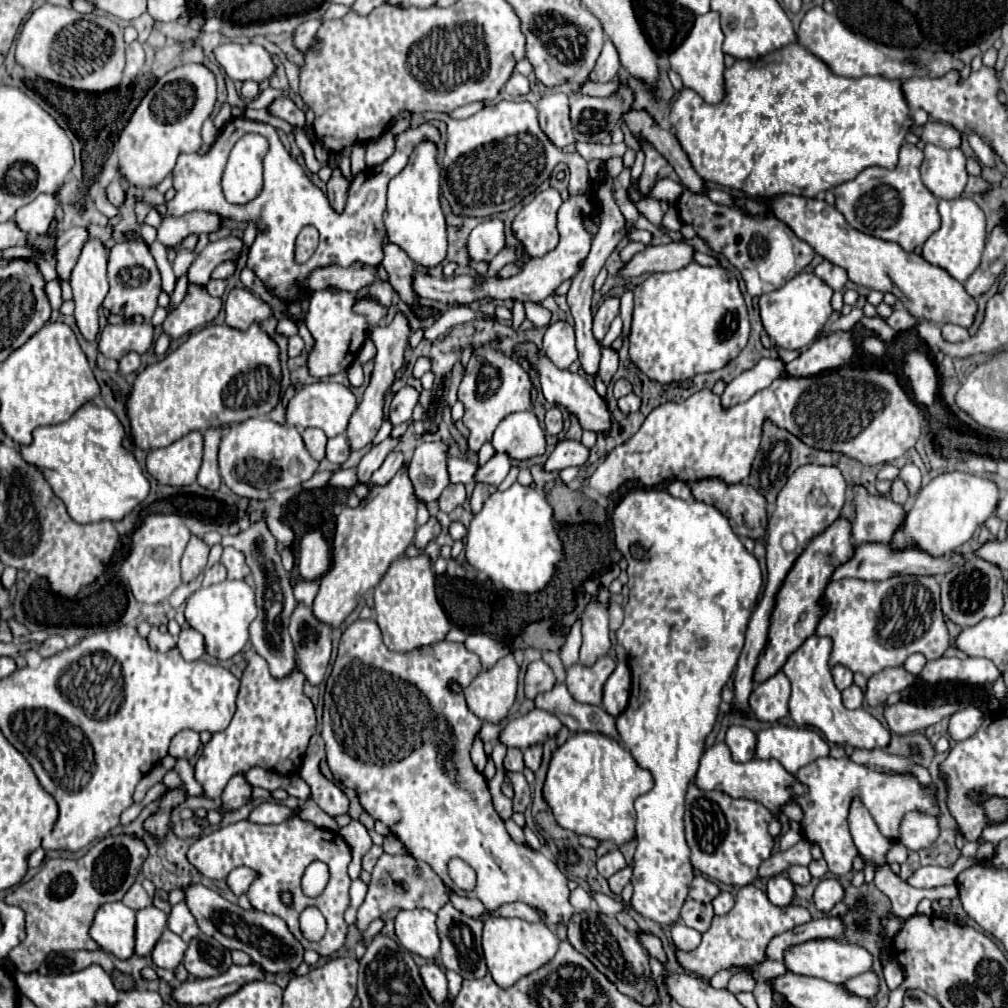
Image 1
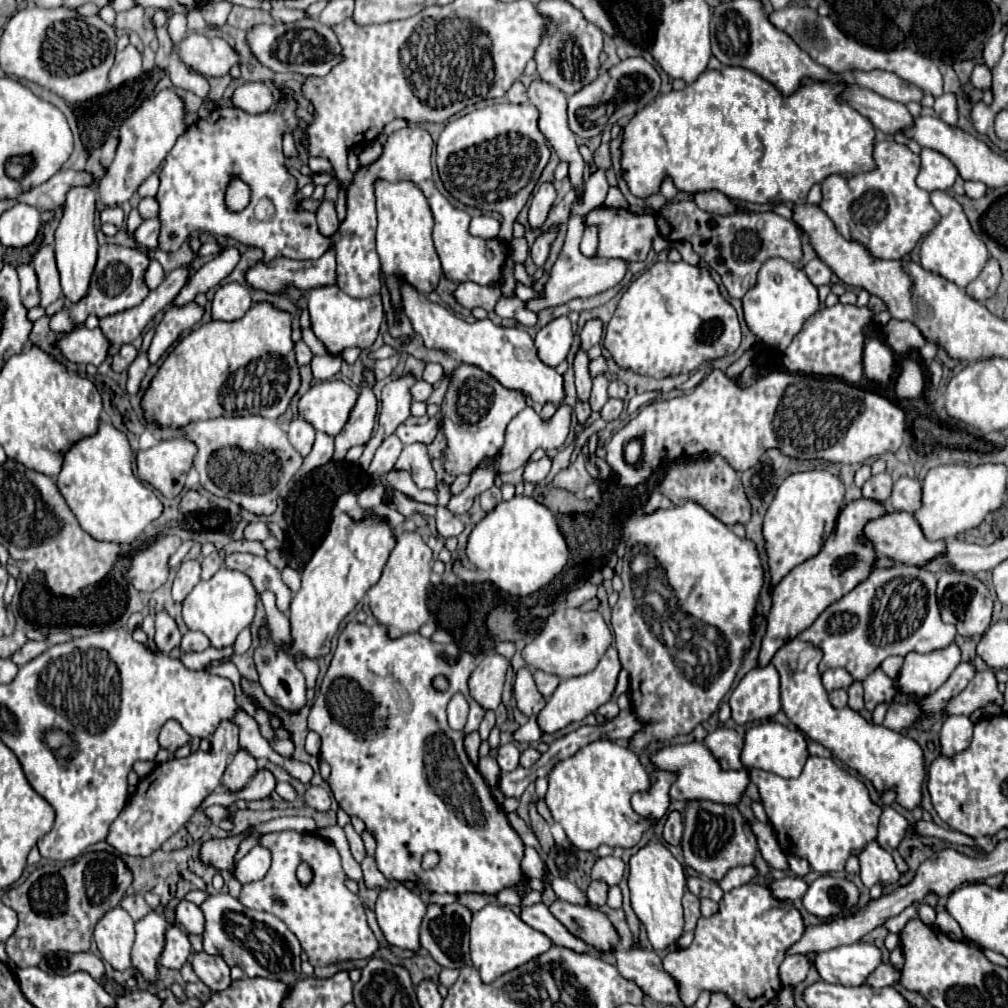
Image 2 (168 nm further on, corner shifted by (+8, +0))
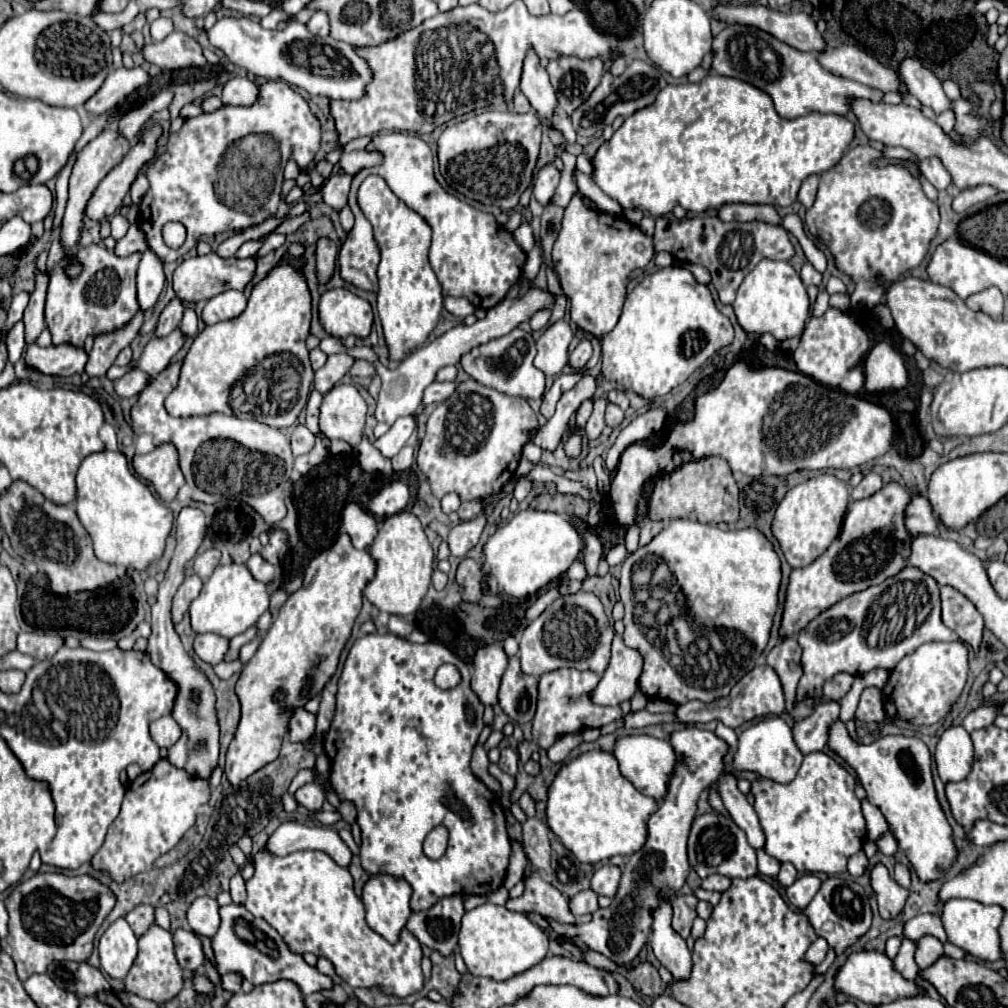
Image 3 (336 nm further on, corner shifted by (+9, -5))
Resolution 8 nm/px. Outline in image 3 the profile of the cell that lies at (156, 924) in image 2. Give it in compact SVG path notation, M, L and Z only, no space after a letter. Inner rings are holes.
M153 925L145 935L139 937L139 955L125 977L125 989L155 1003L167 1003L179 995L179 991L183 989L183 981L185 975L175 957L171 933L161 929L159 925Z

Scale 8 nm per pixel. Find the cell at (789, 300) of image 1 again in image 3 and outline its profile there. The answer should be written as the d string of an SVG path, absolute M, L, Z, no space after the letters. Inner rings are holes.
M763 259L743 279L741 287L737 289L737 299L733 301L733 309L739 325L747 333L755 335L773 333L779 341L783 341L803 333L803 327L809 319L809 297L799 273L791 267L791 263Z

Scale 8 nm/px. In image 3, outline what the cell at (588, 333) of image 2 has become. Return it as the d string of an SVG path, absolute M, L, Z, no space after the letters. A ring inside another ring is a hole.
M583 339L583 341L571 351L571 355L569 355L569 365L571 365L577 373L581 373L581 371L585 369L587 361L591 359L591 355L593 355L591 341L589 341L589 339Z

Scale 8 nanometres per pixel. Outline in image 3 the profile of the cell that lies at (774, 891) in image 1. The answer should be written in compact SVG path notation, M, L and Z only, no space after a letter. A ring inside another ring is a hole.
M813 873L801 875L793 885L787 887L787 899L795 907L805 909L805 905L809 905L809 901L815 897L819 887L821 887L821 879L817 875L813 875Z

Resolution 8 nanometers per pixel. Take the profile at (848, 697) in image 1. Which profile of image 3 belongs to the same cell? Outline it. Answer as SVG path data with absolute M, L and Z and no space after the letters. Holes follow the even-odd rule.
M821 701L815 705L813 713L793 725L795 745L803 755L823 751L829 737L829 725L839 717L839 703Z

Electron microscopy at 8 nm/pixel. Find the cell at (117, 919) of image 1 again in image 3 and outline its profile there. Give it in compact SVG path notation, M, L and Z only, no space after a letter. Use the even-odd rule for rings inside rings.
M117 919L99 941L101 967L113 979L123 979L137 957L137 937L125 919Z

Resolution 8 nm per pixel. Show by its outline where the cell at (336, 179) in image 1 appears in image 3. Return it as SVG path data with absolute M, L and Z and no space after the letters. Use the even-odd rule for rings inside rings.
M321 239L317 243L317 281L319 285L329 283L329 279L335 273L335 259L337 259L337 247L329 239Z

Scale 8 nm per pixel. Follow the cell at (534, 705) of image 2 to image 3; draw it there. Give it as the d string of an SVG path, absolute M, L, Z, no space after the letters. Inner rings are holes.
M509 657L509 665L499 687L499 705L503 713L519 725L529 723L535 715L537 677L521 673L519 657Z

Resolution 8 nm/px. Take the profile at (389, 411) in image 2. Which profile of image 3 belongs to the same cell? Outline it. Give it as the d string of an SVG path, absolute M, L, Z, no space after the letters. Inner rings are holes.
M531 289L527 295L523 295L521 299L503 299L499 305L495 305L493 309L487 311L487 315L483 319L479 319L475 325L457 325L449 331L445 331L441 337L437 337L435 341L415 349L399 367L395 369L387 369L383 367L381 363L377 363L377 357L373 355L371 349L361 349L361 353L357 353L355 357L359 359L369 359L375 363L377 367L377 373L383 381L383 387L379 391L379 397L377 397L377 409L375 409L375 417L377 421L385 421L387 425L393 425L399 417L403 415L413 415L417 411L417 407L421 405L421 397L423 397L423 391L435 381L437 377L437 371L445 365L457 365L459 359L469 353L473 347L477 345L483 345L491 339L497 339L497 337L503 337L507 335L511 329L515 329L517 325L521 325L523 321L531 319L533 313L537 309L543 309L543 307L553 307L553 297L547 293L547 291L539 291L539 289Z

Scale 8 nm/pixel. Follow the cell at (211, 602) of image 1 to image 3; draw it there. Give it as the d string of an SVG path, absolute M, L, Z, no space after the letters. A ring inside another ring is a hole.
M245 563L219 565L213 575L205 581L199 597L191 603L191 627L195 633L217 633L221 637L235 637L249 629L269 609L269 589L257 581Z

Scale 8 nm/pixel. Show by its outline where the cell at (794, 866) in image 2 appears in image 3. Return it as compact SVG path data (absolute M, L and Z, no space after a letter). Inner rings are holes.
M783 863L783 865L781 865L781 871L779 871L779 875L777 875L777 881L779 881L783 887L789 887L795 879L797 879L797 869L795 869L791 863Z

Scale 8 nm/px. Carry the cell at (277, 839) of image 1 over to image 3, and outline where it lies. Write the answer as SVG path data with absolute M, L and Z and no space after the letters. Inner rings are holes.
M267 851L257 853L257 871L247 881L247 901L245 907L255 915L265 919L289 945L293 953L313 953L317 957L327 957L333 961L337 975L347 981L351 987L383 987L387 995L393 997L407 997L423 987L423 973L421 960L422 946L413 933L401 929L399 941L389 943L379 933L375 933L365 923L365 909L361 899L355 895L353 877L341 865L337 865L327 853L323 851L297 851L285 857L271 855Z

